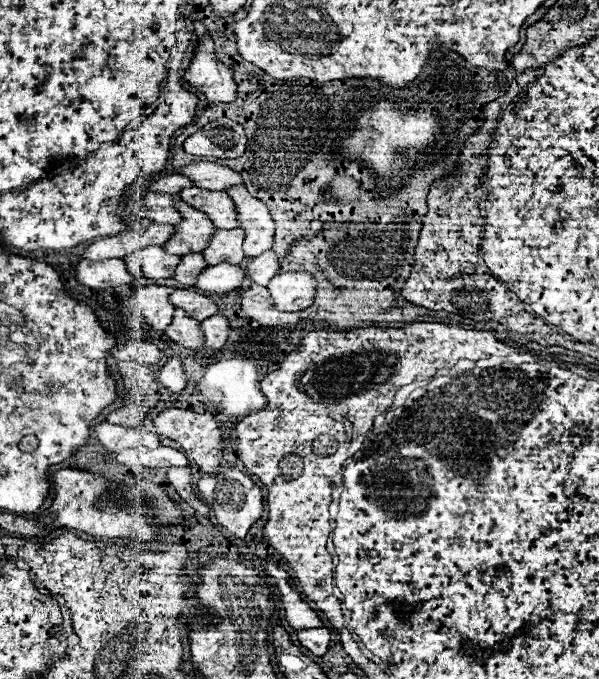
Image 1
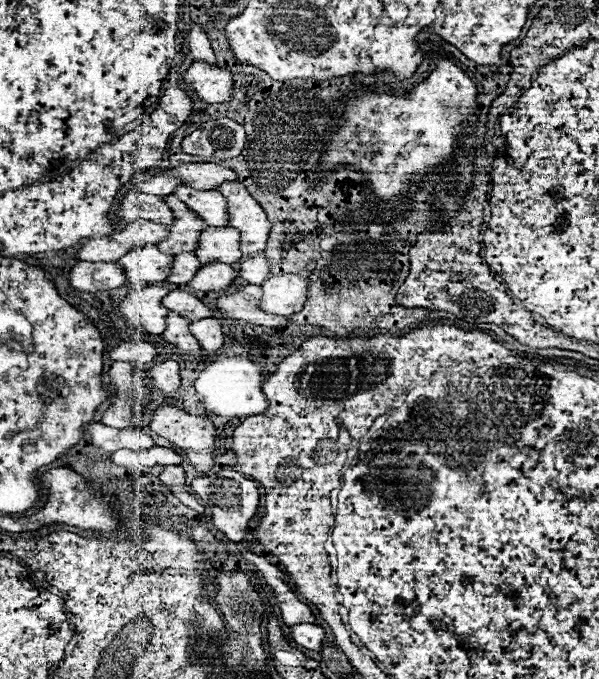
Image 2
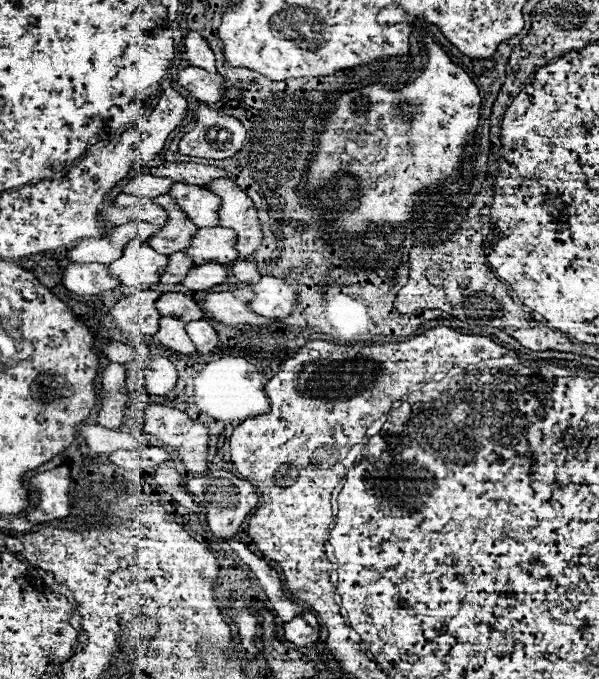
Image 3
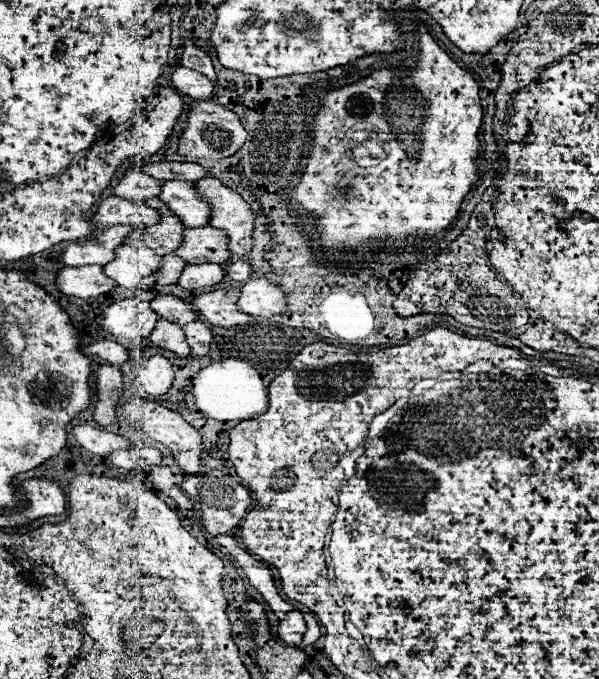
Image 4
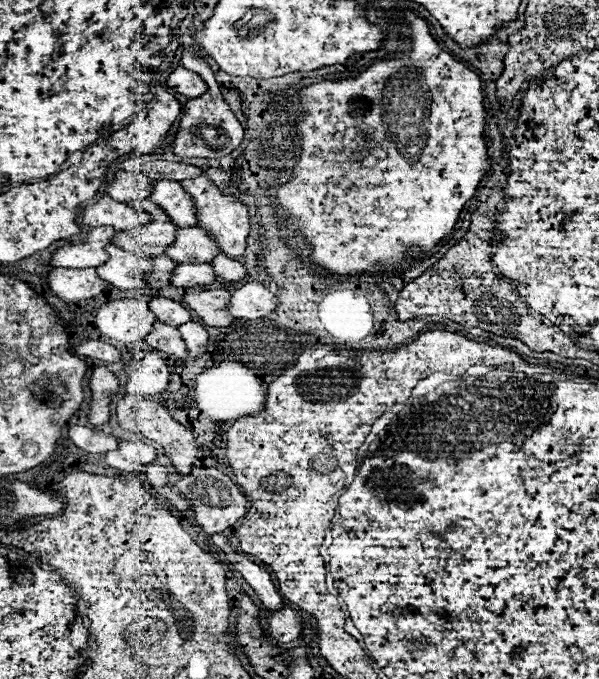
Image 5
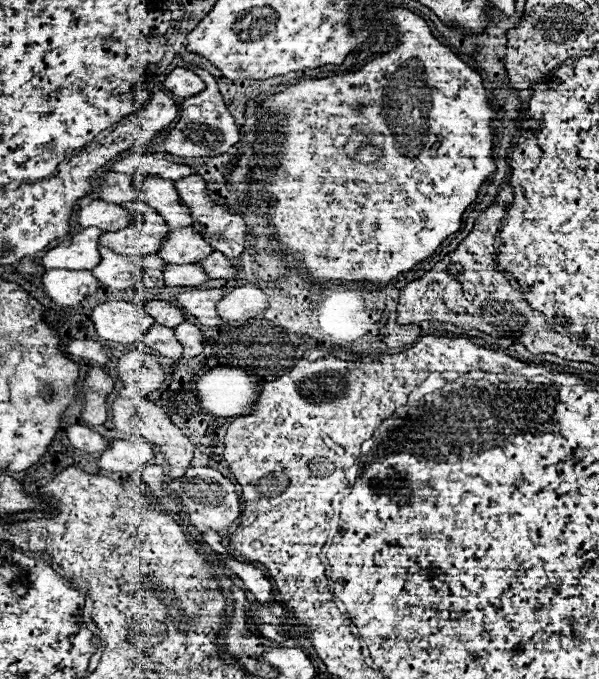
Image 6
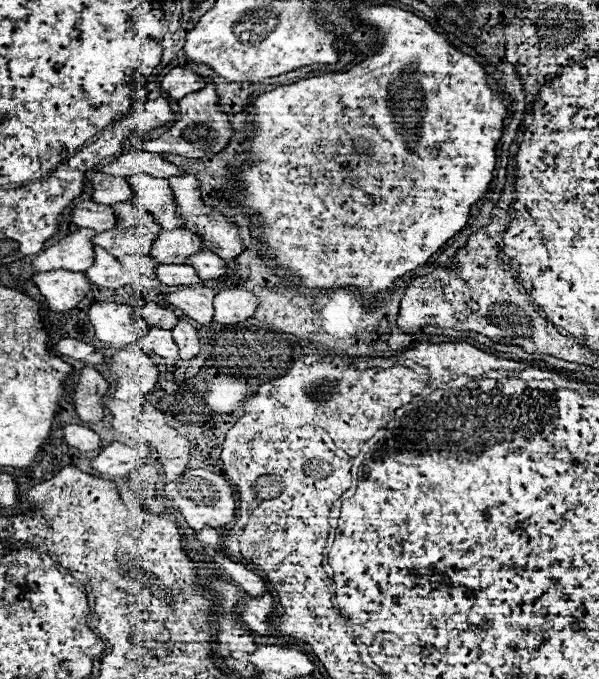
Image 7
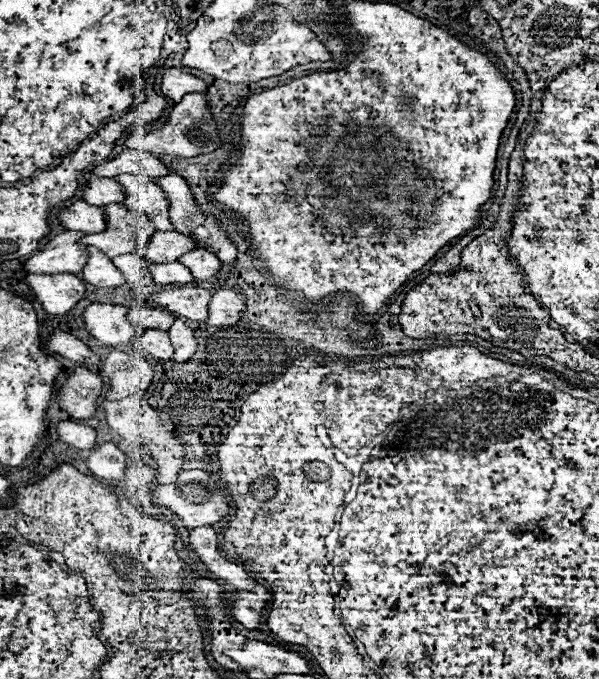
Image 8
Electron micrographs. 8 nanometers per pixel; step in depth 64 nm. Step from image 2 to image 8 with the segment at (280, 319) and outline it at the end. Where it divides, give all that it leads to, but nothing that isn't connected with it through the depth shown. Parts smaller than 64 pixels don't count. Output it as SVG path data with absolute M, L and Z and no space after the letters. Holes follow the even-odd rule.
M178 288L152 294L152 304L164 310L170 310L176 316L204 322L208 320L208 300L212 298L210 290L204 288Z

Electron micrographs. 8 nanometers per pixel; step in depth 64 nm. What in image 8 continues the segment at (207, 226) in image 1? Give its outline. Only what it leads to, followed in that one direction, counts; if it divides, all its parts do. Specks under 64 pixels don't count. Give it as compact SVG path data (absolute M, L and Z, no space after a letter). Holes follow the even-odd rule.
M108 204L104 206L104 212L108 218L108 228L104 232L84 236L82 244L96 246L110 258L144 250L148 246L148 236L156 232L148 216L140 216L140 212L128 212L124 204Z

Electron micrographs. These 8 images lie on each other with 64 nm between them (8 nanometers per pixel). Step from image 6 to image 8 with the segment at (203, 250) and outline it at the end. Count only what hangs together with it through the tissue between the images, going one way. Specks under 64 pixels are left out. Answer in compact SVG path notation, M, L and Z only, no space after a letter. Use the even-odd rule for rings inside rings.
M176 230L170 232L154 232L144 256L154 264L166 264L176 262L184 252L196 250L196 240L192 236L184 236Z

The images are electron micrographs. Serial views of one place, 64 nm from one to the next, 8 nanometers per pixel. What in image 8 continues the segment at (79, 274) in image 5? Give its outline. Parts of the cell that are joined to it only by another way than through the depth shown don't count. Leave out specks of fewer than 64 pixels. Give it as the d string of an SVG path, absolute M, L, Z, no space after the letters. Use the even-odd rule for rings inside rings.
M30 274L26 280L52 316L70 312L86 292L84 280L76 274Z

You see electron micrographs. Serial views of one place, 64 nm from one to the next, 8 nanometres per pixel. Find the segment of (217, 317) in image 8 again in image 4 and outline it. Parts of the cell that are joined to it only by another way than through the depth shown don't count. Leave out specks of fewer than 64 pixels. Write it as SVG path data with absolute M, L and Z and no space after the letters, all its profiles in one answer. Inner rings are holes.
M254 278L242 286L238 306L242 312L256 316L256 318L258 316L270 318L276 314L284 314L286 292L282 290L282 286L276 286L266 278Z

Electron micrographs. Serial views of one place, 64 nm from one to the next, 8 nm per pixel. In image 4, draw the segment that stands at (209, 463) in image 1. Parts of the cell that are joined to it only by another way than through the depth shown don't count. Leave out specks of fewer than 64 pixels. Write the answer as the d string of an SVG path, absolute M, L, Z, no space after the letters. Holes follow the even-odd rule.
M134 398L134 400L130 400L130 402L126 402L126 404L122 406L122 412L121 406L119 406L118 416L123 418L124 426L139 427L141 431L146 434L146 436L150 436L152 440L162 442L164 446L172 448L176 462L180 464L180 468L184 468L186 474L198 474L198 472L200 472L200 468L202 468L200 454L202 454L202 450L204 450L204 446L202 446L202 434L200 434L194 426L190 426L178 412L168 410L168 408L164 408L164 406L156 404L156 402L150 402L150 400L144 400L144 402L142 402L142 398Z

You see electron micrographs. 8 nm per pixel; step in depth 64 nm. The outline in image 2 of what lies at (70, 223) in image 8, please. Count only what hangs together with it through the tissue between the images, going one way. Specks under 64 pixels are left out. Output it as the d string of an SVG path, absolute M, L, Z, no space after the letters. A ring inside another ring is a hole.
M132 190L122 198L122 206L116 212L116 216L126 222L144 218L164 226L170 226L174 222L172 210L168 208L168 204L164 204L162 196L144 196L144 192L132 192Z

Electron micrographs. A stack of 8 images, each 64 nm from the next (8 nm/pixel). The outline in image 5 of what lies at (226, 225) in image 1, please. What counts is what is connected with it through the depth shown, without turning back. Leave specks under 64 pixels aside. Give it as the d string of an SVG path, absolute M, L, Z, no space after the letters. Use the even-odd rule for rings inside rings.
M156 180L152 184L150 200L156 202L160 208L164 208L176 226L180 228L198 226L194 200L190 200L188 192L184 192L180 182Z

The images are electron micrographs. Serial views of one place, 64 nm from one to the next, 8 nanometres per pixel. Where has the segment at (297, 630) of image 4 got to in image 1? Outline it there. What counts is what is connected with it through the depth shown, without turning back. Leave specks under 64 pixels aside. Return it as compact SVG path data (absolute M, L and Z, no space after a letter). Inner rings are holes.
M328 628L298 630L298 640L314 656L324 656L328 652L328 646L330 646L330 632L328 632Z

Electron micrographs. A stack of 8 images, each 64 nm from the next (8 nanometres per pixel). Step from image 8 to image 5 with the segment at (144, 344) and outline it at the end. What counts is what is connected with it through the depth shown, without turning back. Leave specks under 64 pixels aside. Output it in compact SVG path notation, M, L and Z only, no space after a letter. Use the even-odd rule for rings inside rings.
M158 320L152 328L152 332L146 336L146 342L152 348L162 350L174 358L186 358L186 344L184 344L180 330L176 326L168 326Z

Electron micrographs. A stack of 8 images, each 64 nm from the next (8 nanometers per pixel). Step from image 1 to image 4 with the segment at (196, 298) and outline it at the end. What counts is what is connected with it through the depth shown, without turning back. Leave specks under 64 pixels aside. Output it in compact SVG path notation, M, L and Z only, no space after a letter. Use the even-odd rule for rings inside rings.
M172 294L156 296L150 306L160 318L166 318L166 320L182 324L182 326L192 320L198 320L198 312L192 308L192 304L188 300L182 300Z

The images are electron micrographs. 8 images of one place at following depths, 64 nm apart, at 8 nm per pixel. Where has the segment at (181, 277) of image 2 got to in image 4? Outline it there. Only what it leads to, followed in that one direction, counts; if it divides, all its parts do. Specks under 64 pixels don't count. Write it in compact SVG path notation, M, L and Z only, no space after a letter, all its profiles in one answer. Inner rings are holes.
M174 254L164 256L162 266L156 272L156 284L176 284L186 266L188 266L188 262L182 260L180 256L174 256Z

